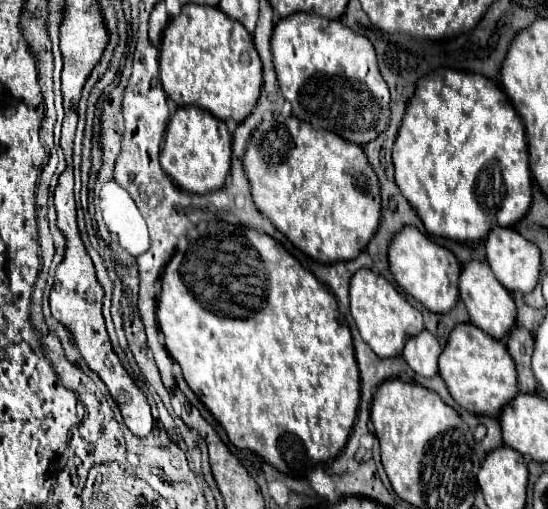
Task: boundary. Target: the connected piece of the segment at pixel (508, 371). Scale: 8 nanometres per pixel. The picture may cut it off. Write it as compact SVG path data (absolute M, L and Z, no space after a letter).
M458 323L444 345L440 355L440 377L444 379L454 401L470 413L498 417L502 407L518 393L516 385L516 367L506 351L506 345L500 339L490 339L482 329L472 323Z

